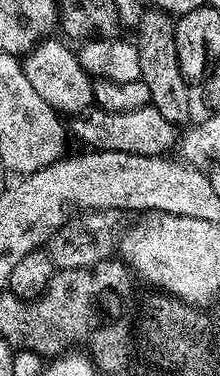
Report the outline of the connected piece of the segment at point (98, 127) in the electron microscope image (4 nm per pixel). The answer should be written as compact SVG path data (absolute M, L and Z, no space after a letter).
M153 105L142 106L133 112L105 112L98 108L92 108L82 116L75 116L70 119L69 130L79 142L84 142L84 147L92 150L112 150L113 152L125 152L126 154L136 154L137 156L149 156L154 158L156 156L163 156L168 153L167 149L174 147L177 142L177 134L175 138L175 130L177 130L176 123L165 120L157 108Z

